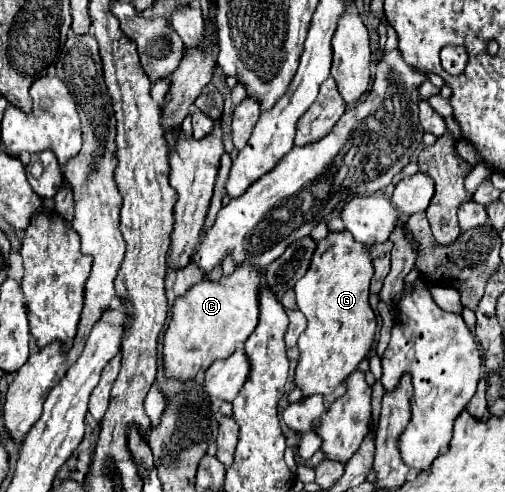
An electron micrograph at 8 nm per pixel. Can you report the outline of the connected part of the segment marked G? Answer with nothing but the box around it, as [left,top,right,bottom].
[294,230,376,408]

